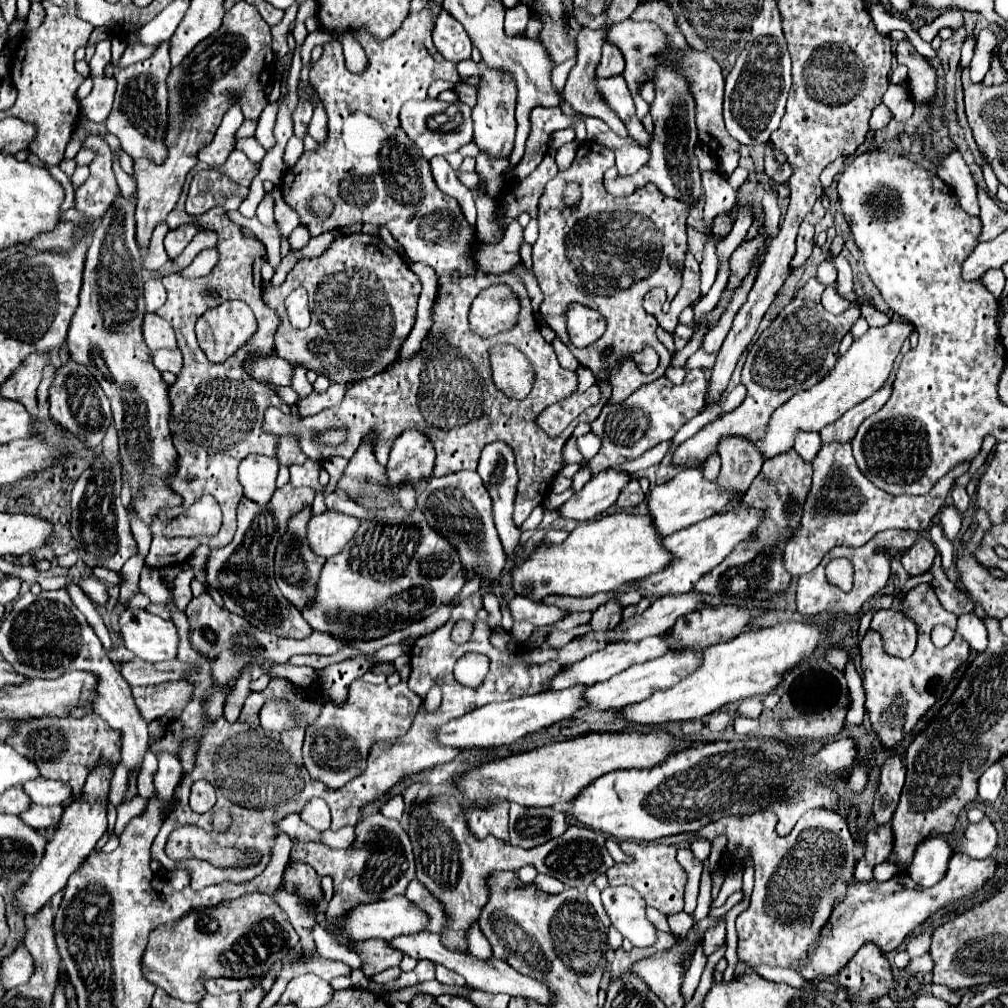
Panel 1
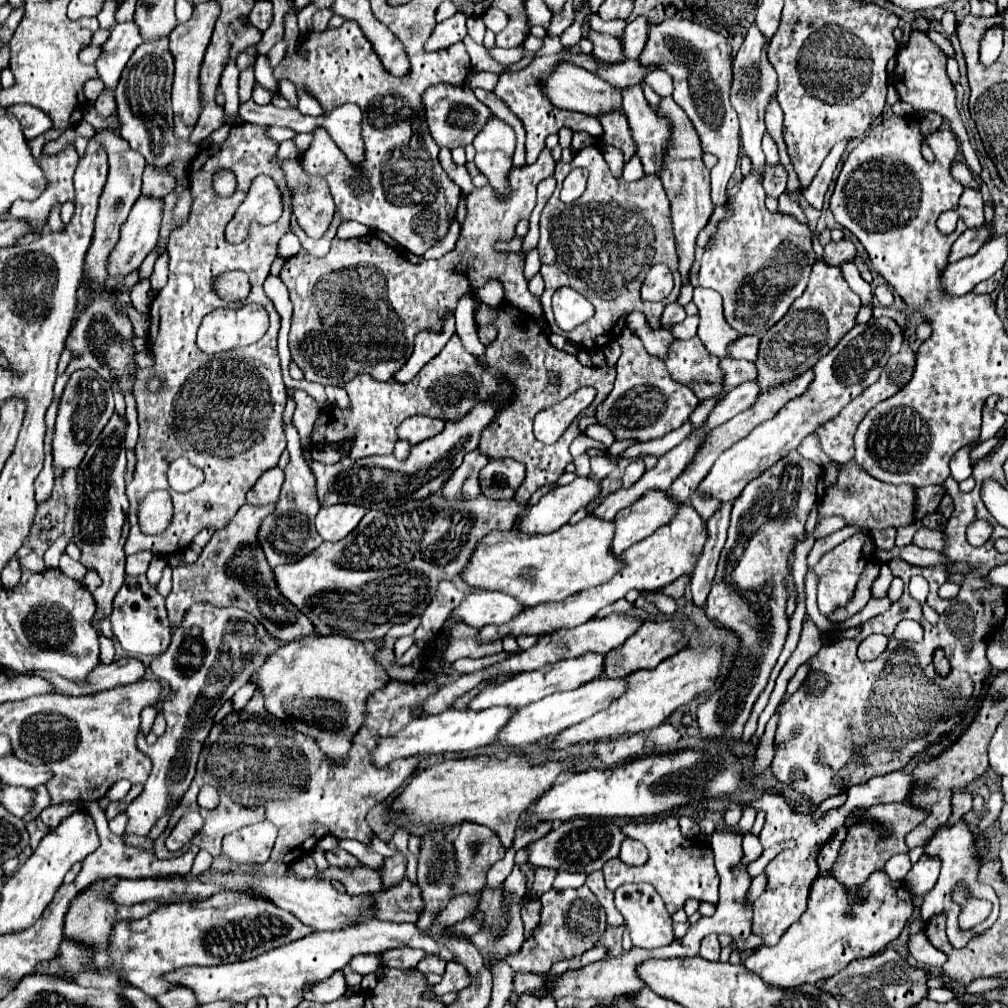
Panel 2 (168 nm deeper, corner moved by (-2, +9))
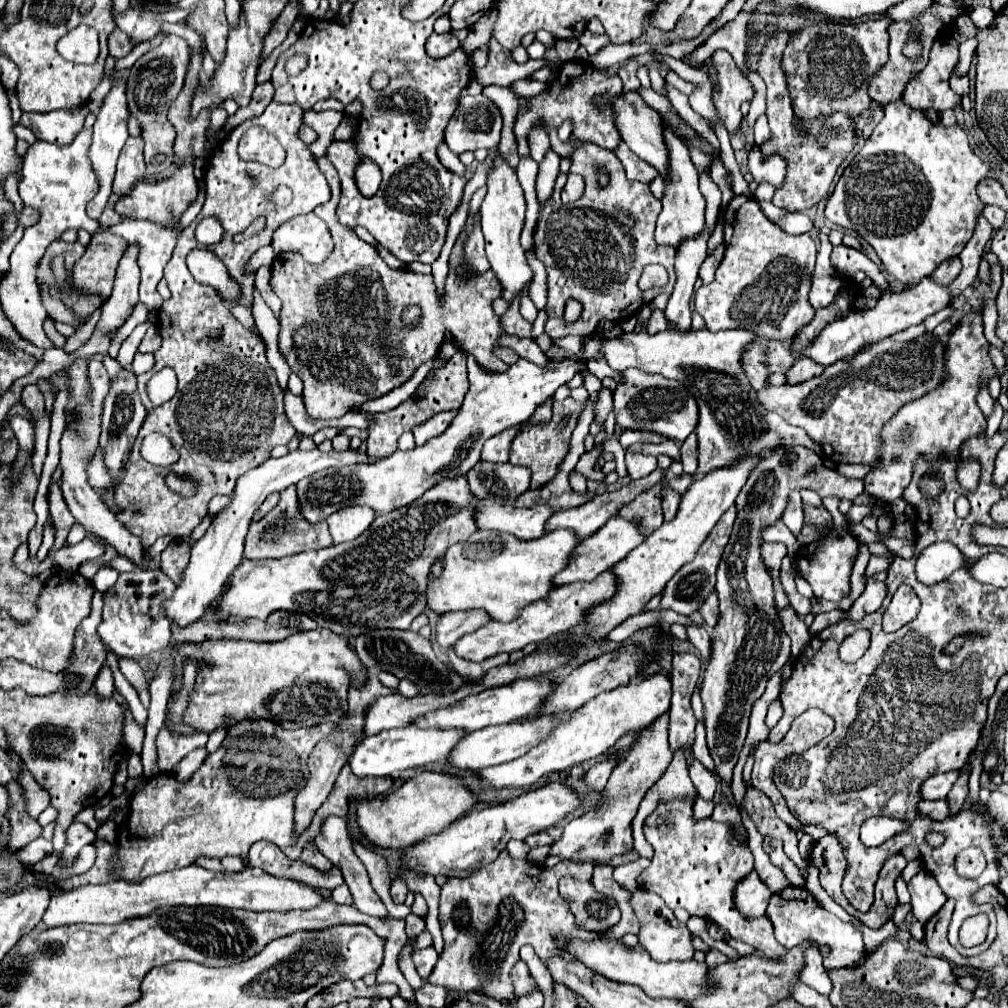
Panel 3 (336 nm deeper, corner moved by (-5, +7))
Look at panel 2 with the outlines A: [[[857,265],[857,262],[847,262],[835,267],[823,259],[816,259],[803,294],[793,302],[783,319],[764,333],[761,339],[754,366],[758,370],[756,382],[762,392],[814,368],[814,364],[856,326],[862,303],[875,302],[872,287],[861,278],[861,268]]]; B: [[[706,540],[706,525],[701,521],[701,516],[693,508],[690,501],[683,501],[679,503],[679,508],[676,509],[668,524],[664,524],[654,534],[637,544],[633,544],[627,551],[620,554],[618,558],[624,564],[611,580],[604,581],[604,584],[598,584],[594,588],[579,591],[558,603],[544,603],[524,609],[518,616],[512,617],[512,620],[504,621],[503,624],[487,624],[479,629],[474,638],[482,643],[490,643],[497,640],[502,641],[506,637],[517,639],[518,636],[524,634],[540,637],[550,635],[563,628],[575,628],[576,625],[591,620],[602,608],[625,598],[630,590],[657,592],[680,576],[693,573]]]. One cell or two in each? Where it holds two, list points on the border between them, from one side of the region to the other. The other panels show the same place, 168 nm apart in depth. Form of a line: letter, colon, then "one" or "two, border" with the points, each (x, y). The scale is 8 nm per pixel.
A: two, border (840, 267), (844, 280), (862, 302)
B: one

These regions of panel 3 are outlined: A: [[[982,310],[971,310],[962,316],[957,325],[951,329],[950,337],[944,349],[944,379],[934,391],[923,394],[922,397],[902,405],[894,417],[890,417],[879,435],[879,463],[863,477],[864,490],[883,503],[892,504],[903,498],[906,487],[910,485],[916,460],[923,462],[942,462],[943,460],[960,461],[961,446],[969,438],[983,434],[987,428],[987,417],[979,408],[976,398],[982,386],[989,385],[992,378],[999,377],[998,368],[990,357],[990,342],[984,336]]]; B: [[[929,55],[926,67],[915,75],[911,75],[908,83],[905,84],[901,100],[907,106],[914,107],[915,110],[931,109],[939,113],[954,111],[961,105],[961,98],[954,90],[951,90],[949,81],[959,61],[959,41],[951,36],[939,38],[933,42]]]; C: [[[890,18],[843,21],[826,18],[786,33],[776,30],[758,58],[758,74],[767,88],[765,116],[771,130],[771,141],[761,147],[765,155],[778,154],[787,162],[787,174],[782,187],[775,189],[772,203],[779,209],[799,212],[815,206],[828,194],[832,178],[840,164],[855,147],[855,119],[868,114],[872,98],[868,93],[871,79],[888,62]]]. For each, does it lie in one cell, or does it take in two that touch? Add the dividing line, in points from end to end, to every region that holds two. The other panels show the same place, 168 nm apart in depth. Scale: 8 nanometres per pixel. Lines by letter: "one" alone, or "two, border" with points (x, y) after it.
A: one
B: one
C: two, border (789, 33), (780, 67), (793, 113), (802, 121), (836, 111), (848, 113), (854, 119)

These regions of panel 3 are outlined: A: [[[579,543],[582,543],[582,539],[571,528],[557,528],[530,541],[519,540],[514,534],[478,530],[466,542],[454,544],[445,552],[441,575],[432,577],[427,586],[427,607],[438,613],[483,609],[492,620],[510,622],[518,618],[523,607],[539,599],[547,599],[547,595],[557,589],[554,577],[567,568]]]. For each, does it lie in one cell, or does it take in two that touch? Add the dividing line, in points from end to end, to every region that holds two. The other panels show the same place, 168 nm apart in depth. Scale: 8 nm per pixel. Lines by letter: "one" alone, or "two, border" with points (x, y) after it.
A: one

